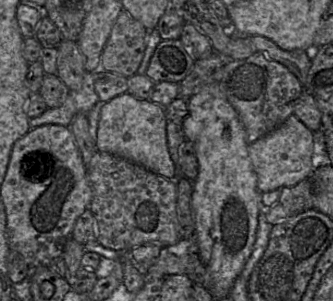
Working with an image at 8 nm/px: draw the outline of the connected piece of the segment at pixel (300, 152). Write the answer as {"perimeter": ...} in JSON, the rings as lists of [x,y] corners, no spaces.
{"perimeter":[[[293,114],[276,129],[248,144],[247,150],[261,193],[294,186],[312,174],[313,132]]]}

